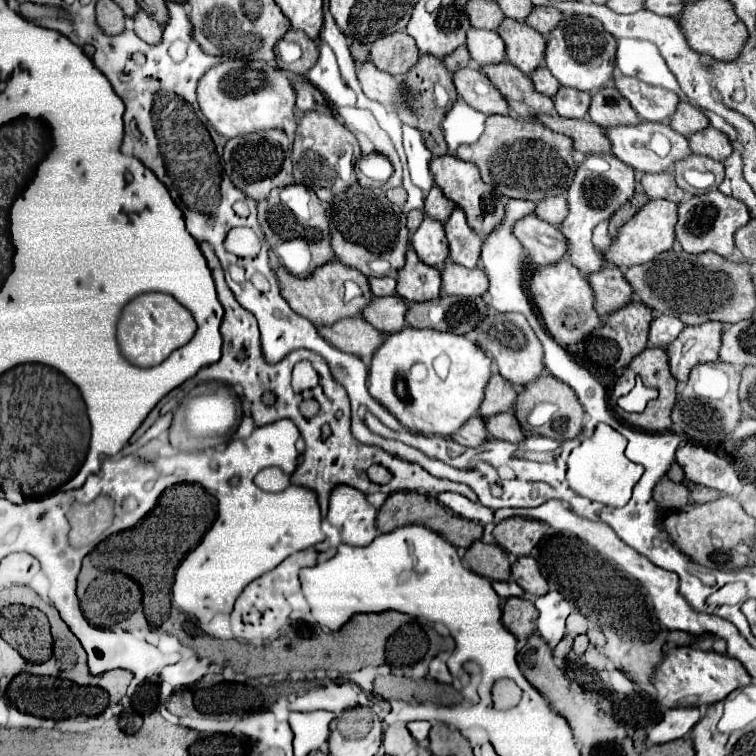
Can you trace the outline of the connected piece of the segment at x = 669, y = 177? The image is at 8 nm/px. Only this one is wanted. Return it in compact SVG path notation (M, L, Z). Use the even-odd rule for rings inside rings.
M671 171L667 173L647 173L641 177L641 185L651 199L669 199L673 203L683 201L683 189L677 187Z

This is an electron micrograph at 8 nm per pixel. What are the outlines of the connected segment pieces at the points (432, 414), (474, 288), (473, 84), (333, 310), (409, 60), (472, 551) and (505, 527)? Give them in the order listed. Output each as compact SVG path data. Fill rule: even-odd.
M407 327L399 333L387 335L383 345L375 351L373 363L369 369L369 393L383 405L387 407L403 427L407 427L411 433L419 435L437 435L437 437L451 437L467 419L479 413L485 387L491 379L491 365L493 359L475 343L471 343L463 335L453 335L453 333L441 333L435 329L413 329ZM445 355L449 359L449 373L445 377L439 377L437 371L433 369L433 361L437 357Z
M445 261L443 267L443 291L447 295L459 295L459 297L479 297L487 293L489 279L487 273L481 267L467 269L459 267L457 263Z
M475 65L463 67L453 73L453 81L457 87L457 93L471 105L473 109L485 113L485 115L507 115L509 107L503 95L499 95L497 87L491 85L487 75L481 75L481 71Z
M331 261L331 263L323 265L323 267L319 267L319 269L317 269L311 277L307 277L307 279L299 279L299 277L287 273L283 267L279 267L279 269L277 269L277 279L279 279L279 285L281 285L281 295L283 295L283 297L287 299L287 303L293 307L293 311L299 313L299 315L303 315L303 317L307 317L315 327L333 325L333 323L337 323L337 321L343 319L343 317L359 317L359 315L363 313L365 305L373 299L367 277L365 277L361 271L357 271L357 269L351 269L351 267L347 267L347 265L343 267L343 263L339 263L339 261ZM347 279L359 283L365 295L363 295L361 299L355 299L355 303L347 303L347 305L345 305L345 303L343 303L343 283L345 283Z
M405 31L385 35L371 45L371 63L395 77L403 77L405 71L409 71L417 61L419 51L415 39L411 39Z
M475 541L467 553L465 563L471 571L493 579L493 581L507 581L509 579L509 555L499 545L487 545L483 541Z
M511 517L495 525L493 537L507 553L513 553L515 557L523 557L531 553L531 549L539 543L545 531L547 525L543 521Z

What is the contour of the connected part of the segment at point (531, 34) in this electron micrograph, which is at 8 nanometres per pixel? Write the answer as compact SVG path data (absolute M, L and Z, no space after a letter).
M505 19L497 33L503 37L507 45L507 59L525 75L531 75L531 71L543 65L547 41L527 23Z

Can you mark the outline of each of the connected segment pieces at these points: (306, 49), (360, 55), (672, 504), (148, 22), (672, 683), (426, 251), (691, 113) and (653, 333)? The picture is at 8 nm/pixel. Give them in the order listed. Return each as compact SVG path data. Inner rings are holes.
M291 29L291 31L285 35L285 39L297 43L297 45L301 47L301 51L303 51L301 59L295 61L295 63L285 65L285 69L291 71L291 73L297 73L297 75L307 73L307 71L317 63L317 59L319 59L319 47L317 47L317 43L315 43L313 39L309 39L303 31L295 31L295 29Z
M353 43L351 45L351 55L355 57L357 63L367 63L369 61L369 47L361 45L361 43Z
M667 477L653 489L653 499L665 511L677 511L689 503L689 489L683 483L673 483Z
M139 11L139 13L133 17L133 21L135 21L135 33L137 33L145 43L151 43L151 45L159 43L159 39L163 37L163 27L161 27L155 19L151 19L145 11Z
M673 647L665 653L663 663L655 669L651 679L657 691L657 703L663 707L697 707L697 705L713 705L715 701L725 699L731 691L745 687L751 683L745 667L715 651L703 651L697 647Z
M425 217L421 227L411 235L411 245L423 263L439 267L447 259L447 237L443 235L443 223Z
M681 101L677 107L677 113L671 117L671 129L675 129L677 133L689 137L693 133L699 133L703 129L707 129L711 123L709 119L701 113L699 107L689 105L687 101Z
M657 315L651 323L651 331L649 331L649 345L651 347L661 347L667 349L683 331L683 323L681 319L675 319L671 315Z

